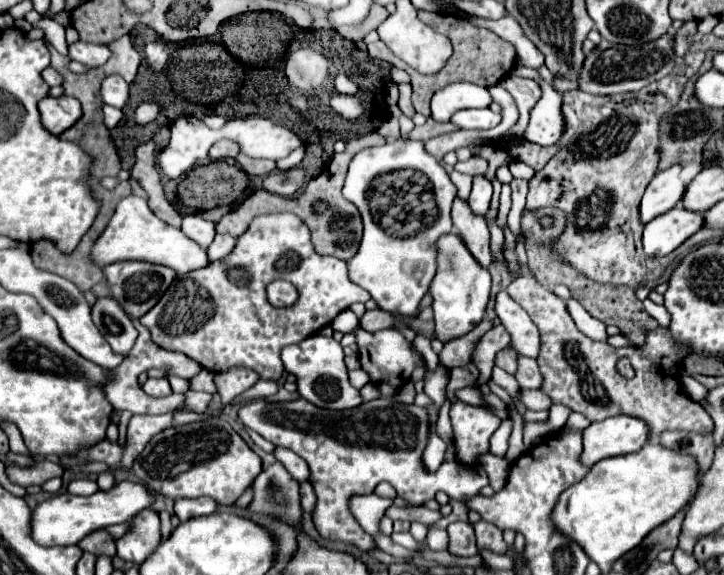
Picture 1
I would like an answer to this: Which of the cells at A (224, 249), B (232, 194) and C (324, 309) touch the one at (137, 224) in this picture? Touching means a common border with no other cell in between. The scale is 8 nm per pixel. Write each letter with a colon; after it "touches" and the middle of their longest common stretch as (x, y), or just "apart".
A: touches (208, 254)
B: apart
C: touches (196, 270)

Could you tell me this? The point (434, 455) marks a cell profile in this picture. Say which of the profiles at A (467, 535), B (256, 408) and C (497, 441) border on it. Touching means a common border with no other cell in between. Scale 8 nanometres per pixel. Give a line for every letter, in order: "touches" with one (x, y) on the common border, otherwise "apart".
A: apart
B: touches (423, 465)
C: apart

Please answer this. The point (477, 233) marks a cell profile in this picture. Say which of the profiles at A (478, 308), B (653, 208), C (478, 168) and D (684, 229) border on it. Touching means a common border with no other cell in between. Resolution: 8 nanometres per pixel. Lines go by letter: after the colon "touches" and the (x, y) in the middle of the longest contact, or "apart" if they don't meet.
A: touches (469, 251)
B: apart
C: apart
D: apart

